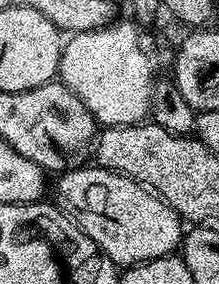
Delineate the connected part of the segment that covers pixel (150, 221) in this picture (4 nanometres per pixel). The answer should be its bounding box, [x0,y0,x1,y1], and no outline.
[53,167,185,267]

